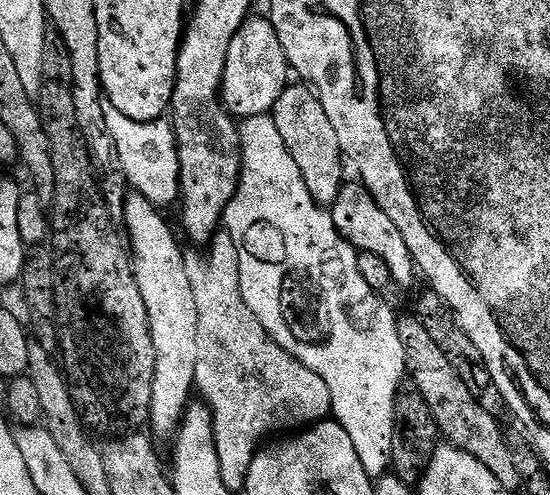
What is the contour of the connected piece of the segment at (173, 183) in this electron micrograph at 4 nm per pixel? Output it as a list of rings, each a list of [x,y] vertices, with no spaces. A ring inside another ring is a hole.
[[[104,103],[102,114],[106,114],[106,126],[110,126],[110,134],[116,143],[118,158],[124,163],[124,178],[129,185],[132,184],[139,195],[147,198],[151,204],[165,206],[164,204],[175,205],[180,198],[180,159],[176,149],[176,132],[172,129],[171,119],[161,118],[152,120],[150,123],[138,122],[126,118],[122,110],[118,110],[114,105]]]

